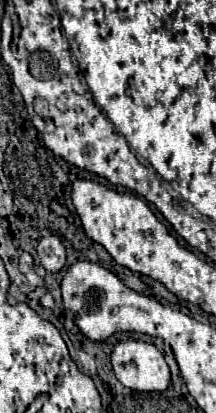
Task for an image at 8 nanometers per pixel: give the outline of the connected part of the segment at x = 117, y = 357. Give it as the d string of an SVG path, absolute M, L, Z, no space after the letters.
M120 340L112 348L110 362L116 378L136 392L164 392L170 384L170 370L154 344L144 340Z

